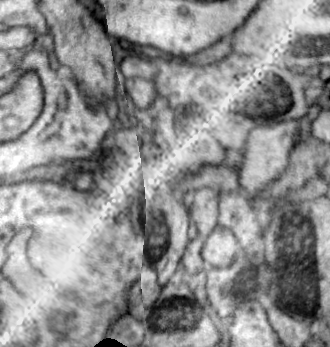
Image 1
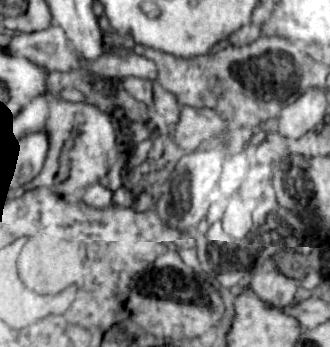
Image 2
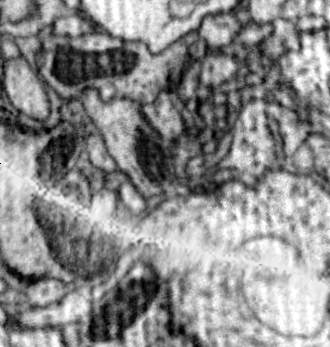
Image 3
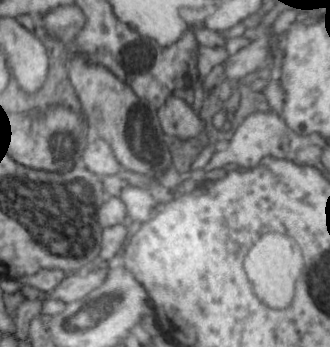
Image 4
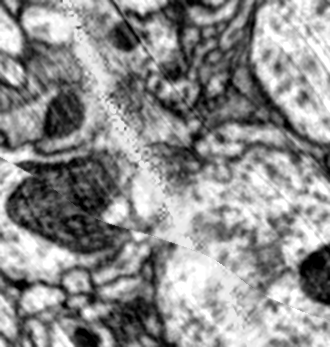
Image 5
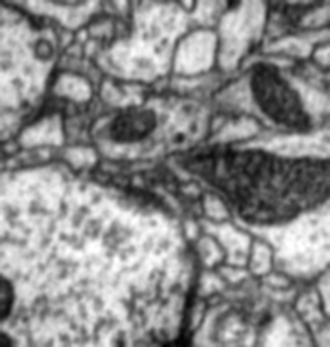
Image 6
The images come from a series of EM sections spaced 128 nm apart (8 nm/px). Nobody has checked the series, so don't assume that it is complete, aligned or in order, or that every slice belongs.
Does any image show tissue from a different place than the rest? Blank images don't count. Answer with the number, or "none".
none

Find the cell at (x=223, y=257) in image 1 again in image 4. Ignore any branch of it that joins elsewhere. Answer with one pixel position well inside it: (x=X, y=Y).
(x=113, y=213)

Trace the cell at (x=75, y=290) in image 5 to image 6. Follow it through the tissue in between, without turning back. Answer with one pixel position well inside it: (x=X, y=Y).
(x=260, y=262)

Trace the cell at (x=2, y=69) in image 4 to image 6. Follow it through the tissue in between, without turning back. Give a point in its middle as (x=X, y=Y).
(x=324, y=56)

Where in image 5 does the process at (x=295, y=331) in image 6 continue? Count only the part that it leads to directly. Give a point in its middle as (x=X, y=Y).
(x=75, y=342)

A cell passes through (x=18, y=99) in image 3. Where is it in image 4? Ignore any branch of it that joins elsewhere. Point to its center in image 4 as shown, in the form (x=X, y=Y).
(x=28, y=56)

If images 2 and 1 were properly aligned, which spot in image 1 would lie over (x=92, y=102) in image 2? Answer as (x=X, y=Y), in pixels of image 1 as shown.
(x=75, y=73)

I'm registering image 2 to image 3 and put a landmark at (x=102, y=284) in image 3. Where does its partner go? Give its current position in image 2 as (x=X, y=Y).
(x=220, y=273)

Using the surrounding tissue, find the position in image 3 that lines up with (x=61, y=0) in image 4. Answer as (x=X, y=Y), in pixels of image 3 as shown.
(x=46, y=7)

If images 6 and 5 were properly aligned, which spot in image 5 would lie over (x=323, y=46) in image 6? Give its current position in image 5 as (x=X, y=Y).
(x=10, y=42)

